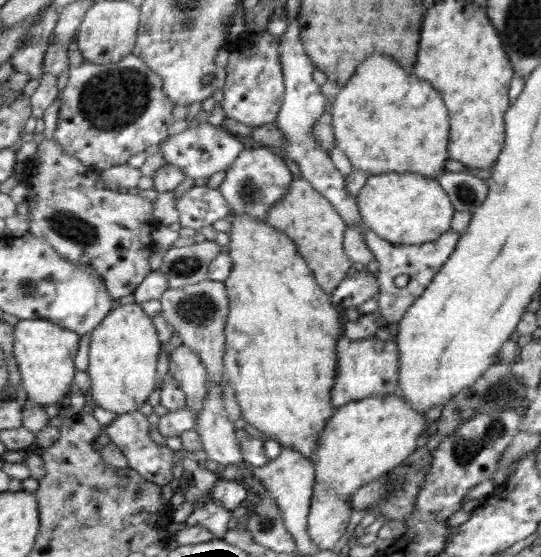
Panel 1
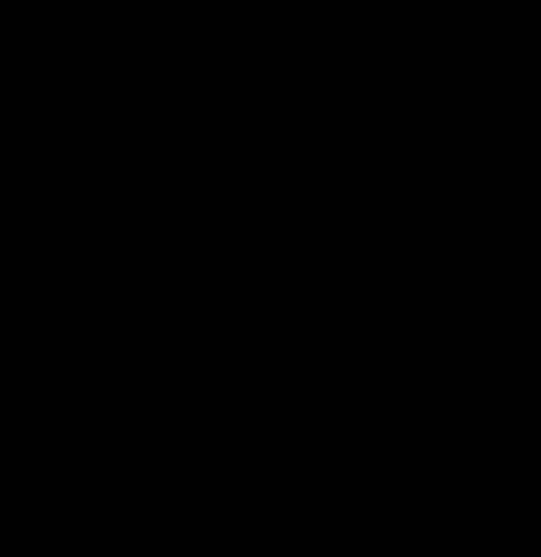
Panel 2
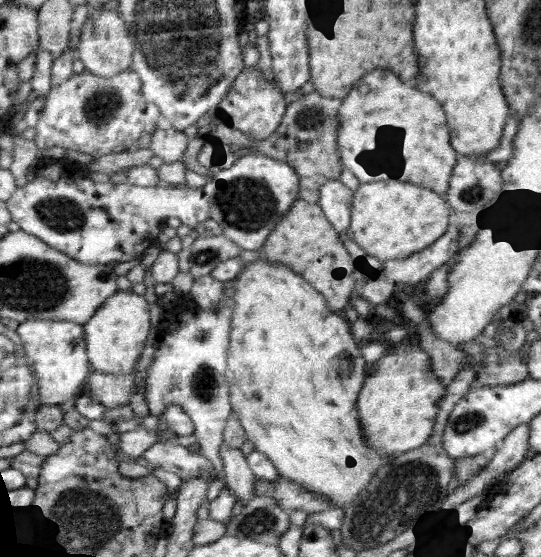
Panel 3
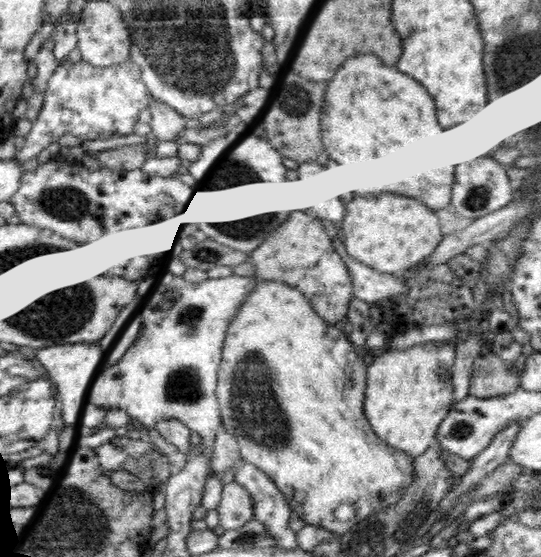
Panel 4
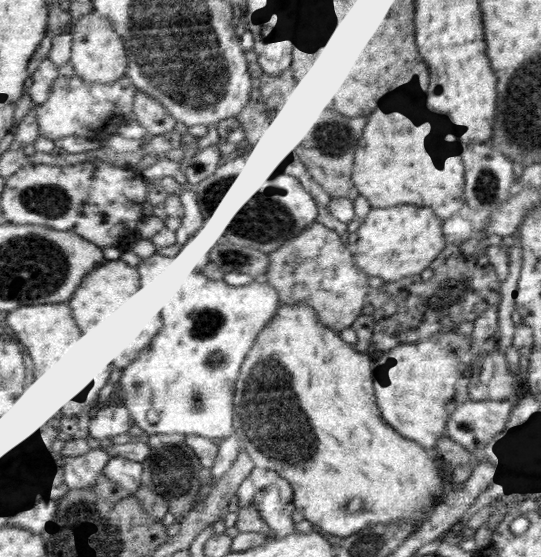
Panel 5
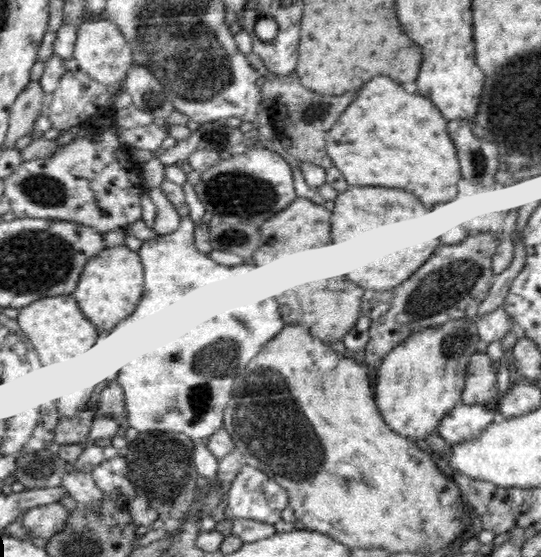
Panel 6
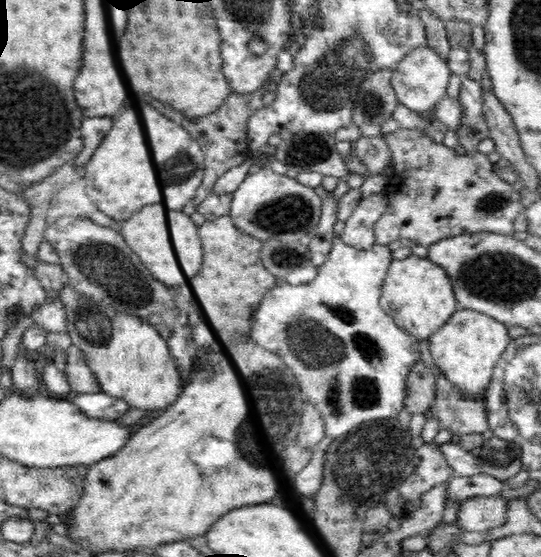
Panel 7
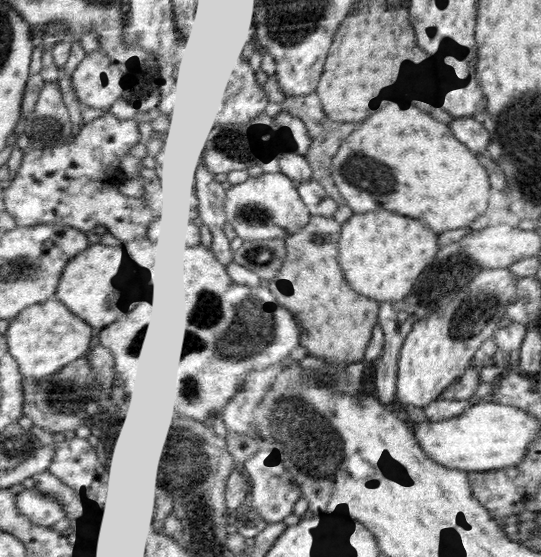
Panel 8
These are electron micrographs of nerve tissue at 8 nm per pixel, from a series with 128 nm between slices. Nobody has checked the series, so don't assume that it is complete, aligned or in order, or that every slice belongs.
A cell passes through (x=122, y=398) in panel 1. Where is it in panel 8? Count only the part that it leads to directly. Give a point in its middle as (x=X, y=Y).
(x=102, y=285)

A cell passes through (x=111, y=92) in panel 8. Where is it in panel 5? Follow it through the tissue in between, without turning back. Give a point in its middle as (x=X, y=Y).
(x=101, y=56)

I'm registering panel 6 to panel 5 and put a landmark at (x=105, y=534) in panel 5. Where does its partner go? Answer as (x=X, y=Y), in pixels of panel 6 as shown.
(x=99, y=535)

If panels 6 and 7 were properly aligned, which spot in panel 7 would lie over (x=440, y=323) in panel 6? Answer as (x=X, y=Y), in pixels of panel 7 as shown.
(x=113, y=313)

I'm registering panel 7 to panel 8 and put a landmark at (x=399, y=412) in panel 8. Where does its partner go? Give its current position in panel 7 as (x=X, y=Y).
(x=170, y=404)

